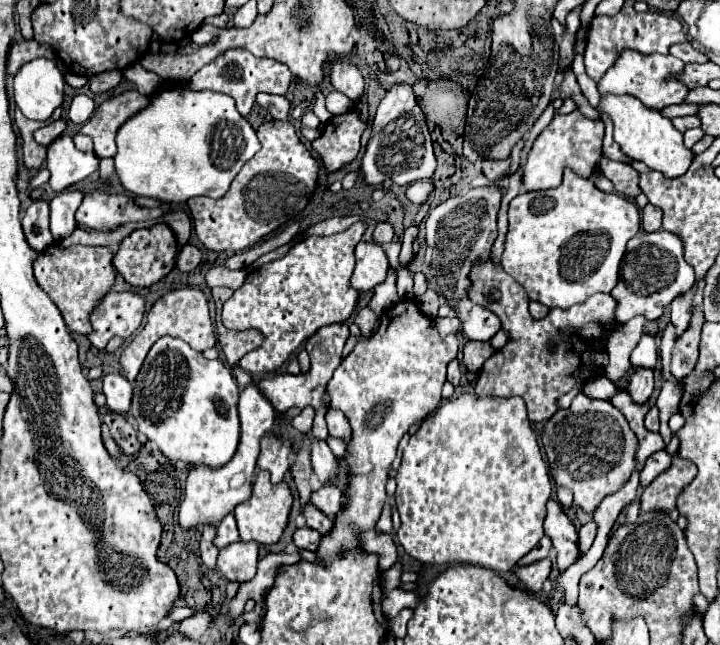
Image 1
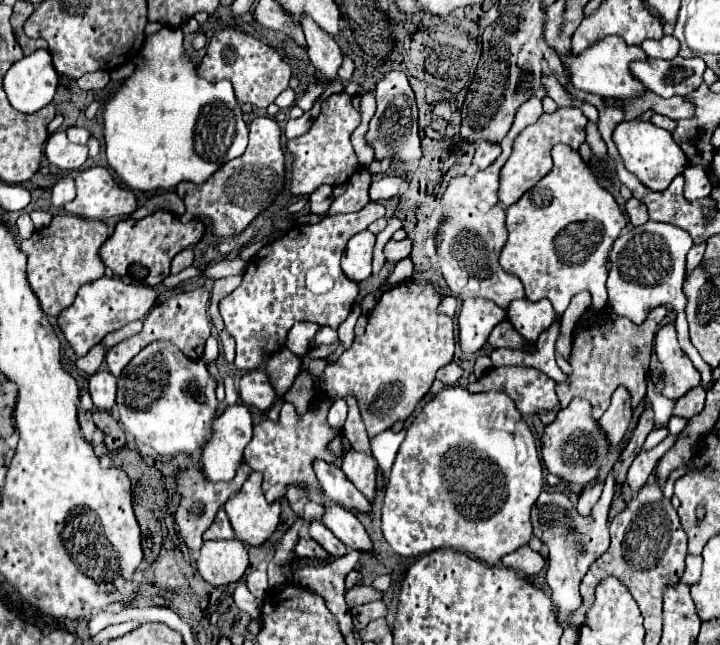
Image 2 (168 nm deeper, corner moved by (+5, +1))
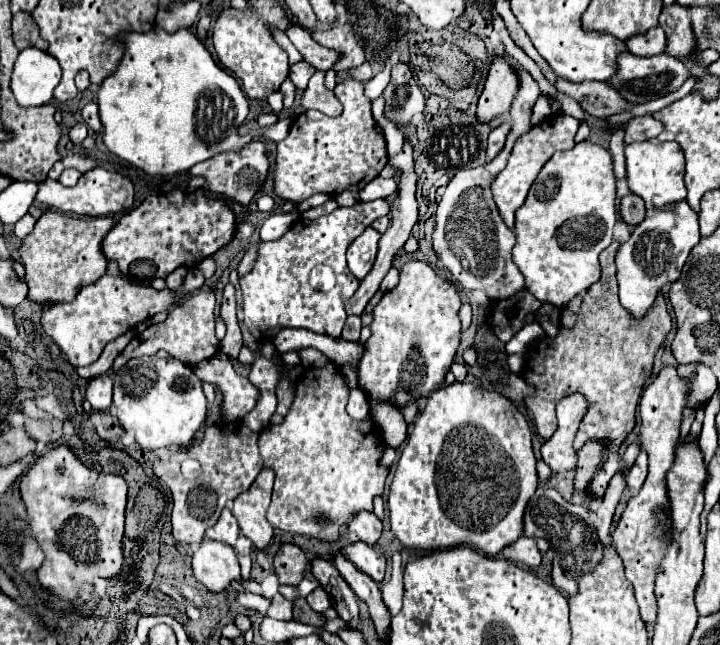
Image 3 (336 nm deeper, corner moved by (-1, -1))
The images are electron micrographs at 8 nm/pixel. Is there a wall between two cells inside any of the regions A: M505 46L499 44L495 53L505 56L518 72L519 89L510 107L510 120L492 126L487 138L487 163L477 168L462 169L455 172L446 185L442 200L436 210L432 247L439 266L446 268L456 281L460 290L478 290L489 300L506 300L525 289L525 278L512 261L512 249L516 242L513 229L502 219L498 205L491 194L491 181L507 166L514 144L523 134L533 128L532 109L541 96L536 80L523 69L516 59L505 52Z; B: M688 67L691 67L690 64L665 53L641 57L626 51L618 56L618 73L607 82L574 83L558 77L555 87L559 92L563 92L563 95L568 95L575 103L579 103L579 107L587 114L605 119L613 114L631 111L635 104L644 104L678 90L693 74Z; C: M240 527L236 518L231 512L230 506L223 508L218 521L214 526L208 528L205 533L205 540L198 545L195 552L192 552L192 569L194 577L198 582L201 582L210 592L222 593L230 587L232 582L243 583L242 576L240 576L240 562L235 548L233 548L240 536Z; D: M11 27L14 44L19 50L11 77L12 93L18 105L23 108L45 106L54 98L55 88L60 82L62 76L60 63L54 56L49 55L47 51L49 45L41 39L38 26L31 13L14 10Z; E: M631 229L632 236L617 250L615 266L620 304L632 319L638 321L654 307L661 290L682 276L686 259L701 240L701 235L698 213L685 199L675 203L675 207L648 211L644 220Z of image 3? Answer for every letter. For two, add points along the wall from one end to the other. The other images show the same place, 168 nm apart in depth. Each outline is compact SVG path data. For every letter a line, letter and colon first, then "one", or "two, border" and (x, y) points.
A: two, border (511, 123), (503, 147), (487, 163)
B: two, border (606, 83), (615, 87), (627, 100), (634, 104)
C: two, border (205, 539), (216, 539), (233, 546)
D: two, border (19, 51), (31, 46), (46, 51)
E: one

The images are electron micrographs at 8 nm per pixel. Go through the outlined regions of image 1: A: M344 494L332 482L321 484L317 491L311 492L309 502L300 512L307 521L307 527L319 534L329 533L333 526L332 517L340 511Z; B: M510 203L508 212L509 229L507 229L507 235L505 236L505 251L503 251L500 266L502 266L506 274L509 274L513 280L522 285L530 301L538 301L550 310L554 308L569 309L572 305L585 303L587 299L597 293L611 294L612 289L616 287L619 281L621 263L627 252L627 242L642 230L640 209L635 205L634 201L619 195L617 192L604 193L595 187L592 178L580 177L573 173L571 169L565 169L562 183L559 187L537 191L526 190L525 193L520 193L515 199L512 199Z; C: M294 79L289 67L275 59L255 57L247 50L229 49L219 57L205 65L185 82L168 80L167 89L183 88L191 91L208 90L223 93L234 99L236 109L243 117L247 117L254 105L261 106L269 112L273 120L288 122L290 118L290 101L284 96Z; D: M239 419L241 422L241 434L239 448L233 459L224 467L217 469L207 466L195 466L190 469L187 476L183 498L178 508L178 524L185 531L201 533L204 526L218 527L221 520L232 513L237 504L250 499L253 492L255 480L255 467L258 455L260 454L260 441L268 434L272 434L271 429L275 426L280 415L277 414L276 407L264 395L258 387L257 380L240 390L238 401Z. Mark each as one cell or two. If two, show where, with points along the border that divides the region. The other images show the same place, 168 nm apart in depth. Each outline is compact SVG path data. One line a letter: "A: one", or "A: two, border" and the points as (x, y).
A: two, border (309, 502), (320, 509), (331, 518)
B: one
C: two, border (283, 96), (261, 91), (255, 96), (256, 102)
D: one

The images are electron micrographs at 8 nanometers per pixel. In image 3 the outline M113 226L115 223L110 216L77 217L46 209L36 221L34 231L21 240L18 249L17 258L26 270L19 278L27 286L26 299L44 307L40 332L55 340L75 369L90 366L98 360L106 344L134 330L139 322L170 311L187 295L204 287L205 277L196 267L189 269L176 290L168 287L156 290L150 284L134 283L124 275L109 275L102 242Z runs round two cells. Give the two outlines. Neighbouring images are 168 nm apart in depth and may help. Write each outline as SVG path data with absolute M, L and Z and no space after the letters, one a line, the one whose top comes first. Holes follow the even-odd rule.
M44 210L34 231L21 240L18 249L17 258L26 270L19 278L27 286L26 299L44 308L56 301L73 301L84 286L106 275L108 261L102 252L102 242L113 226L115 223L110 216L77 217Z
M196 267L189 269L181 286L176 290L168 287L156 290L150 284L142 285L128 280L124 275L106 273L93 284L87 284L73 301L56 301L42 311L40 321L42 334L55 340L61 351L68 356L73 368L90 366L98 360L106 344L116 340L125 332L134 330L139 322L152 319L160 312L170 311L183 298L197 293L204 287L205 277Z

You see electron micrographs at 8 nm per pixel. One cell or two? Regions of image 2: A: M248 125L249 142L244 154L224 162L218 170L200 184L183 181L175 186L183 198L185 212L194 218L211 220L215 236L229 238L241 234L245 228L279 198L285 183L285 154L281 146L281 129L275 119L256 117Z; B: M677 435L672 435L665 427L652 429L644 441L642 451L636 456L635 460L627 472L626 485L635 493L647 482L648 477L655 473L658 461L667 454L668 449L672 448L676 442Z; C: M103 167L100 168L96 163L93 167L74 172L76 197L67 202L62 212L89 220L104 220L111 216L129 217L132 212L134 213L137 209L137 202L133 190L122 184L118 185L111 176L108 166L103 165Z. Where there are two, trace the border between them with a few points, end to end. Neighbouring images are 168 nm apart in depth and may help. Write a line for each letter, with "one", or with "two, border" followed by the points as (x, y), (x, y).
A: one
B: two, border (668, 432), (656, 445), (643, 449)
C: one

